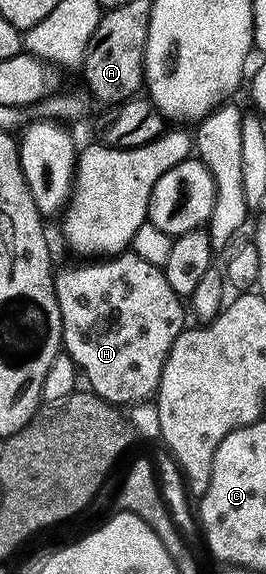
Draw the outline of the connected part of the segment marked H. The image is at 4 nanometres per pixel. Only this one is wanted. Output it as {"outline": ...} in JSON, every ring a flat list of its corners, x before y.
{"outline":[[133,251,85,263,55,270,54,292,60,305,63,350,88,379,91,392,107,403,134,405,149,400,157,392,167,354,185,328,183,302,168,285,165,272]]}

